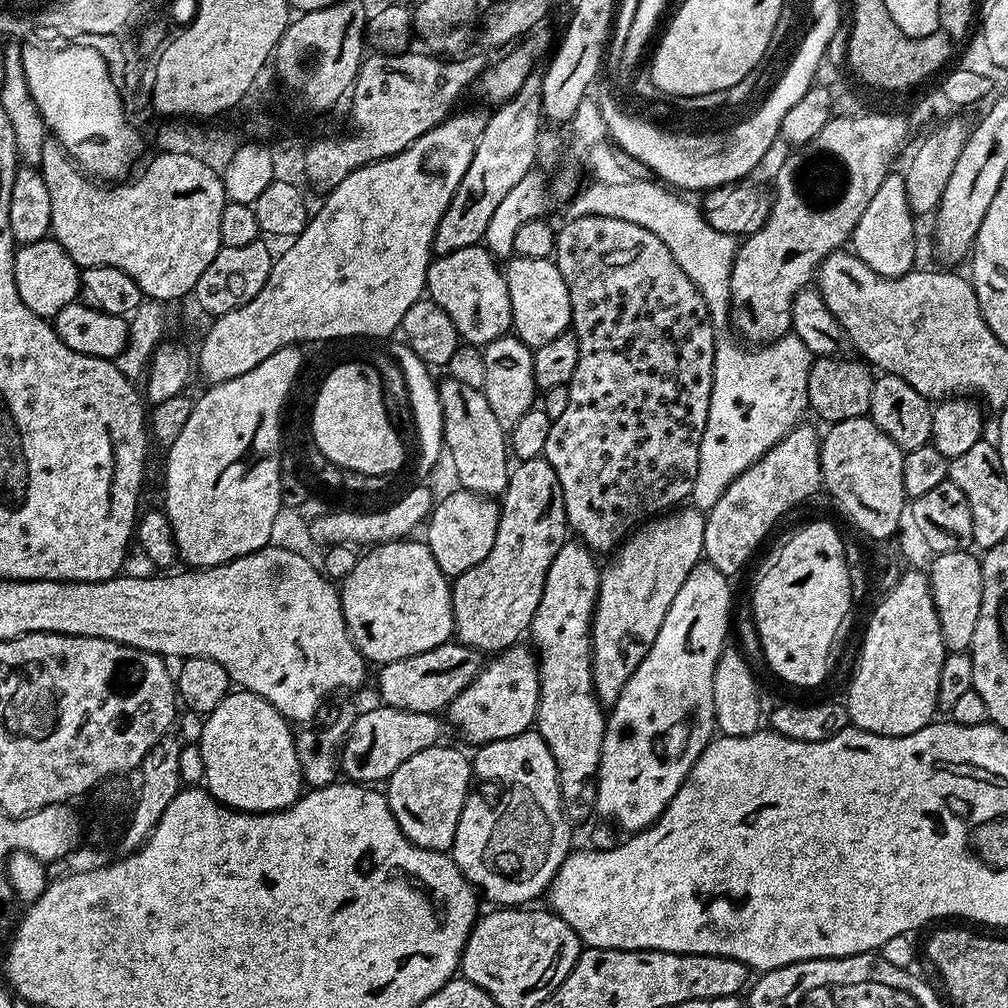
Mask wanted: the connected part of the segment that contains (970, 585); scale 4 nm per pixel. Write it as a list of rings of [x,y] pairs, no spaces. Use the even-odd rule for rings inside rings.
[[[971,551],[942,552],[931,557],[932,568],[927,569],[928,585],[932,587],[934,606],[938,614],[938,622],[942,630],[944,646],[948,652],[968,652],[972,646],[974,629],[978,627],[978,614],[982,610],[982,570],[981,561],[972,557]]]

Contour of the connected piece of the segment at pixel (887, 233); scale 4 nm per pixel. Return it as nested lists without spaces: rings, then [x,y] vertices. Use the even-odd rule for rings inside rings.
[[[885,173],[881,186],[866,206],[852,232],[851,249],[879,276],[902,277],[915,267],[915,223],[909,200],[906,198],[903,173]]]

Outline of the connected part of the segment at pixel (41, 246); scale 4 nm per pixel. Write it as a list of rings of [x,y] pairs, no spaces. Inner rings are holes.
[[[54,238],[19,245],[15,249],[12,261],[14,262],[14,282],[18,286],[18,294],[22,298],[22,302],[26,302],[26,306],[30,306],[30,310],[34,310],[34,314],[45,318],[55,318],[66,306],[77,303],[82,292],[81,269]]]

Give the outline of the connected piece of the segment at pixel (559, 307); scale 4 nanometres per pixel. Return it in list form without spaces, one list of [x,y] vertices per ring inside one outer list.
[[[513,255],[507,264],[504,281],[510,294],[512,328],[521,342],[534,350],[538,346],[546,346],[546,342],[558,338],[558,334],[569,331],[572,327],[570,290],[566,290],[566,278],[562,278],[555,259]]]

